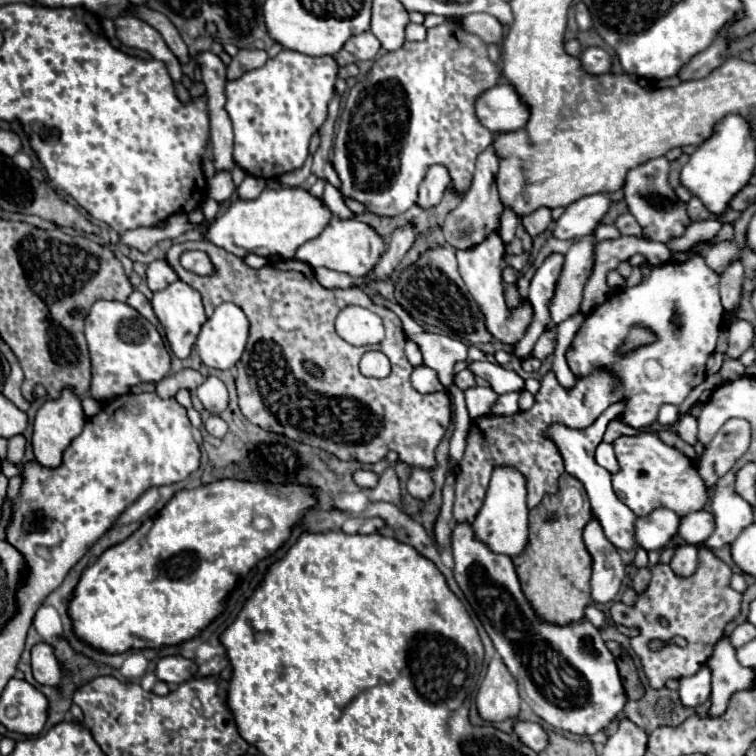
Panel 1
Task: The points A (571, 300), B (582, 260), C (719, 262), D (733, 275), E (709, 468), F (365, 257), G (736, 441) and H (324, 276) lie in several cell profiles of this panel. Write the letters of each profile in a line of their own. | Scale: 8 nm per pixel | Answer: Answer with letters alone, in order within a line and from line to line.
A B
C
D
E G
F
H

